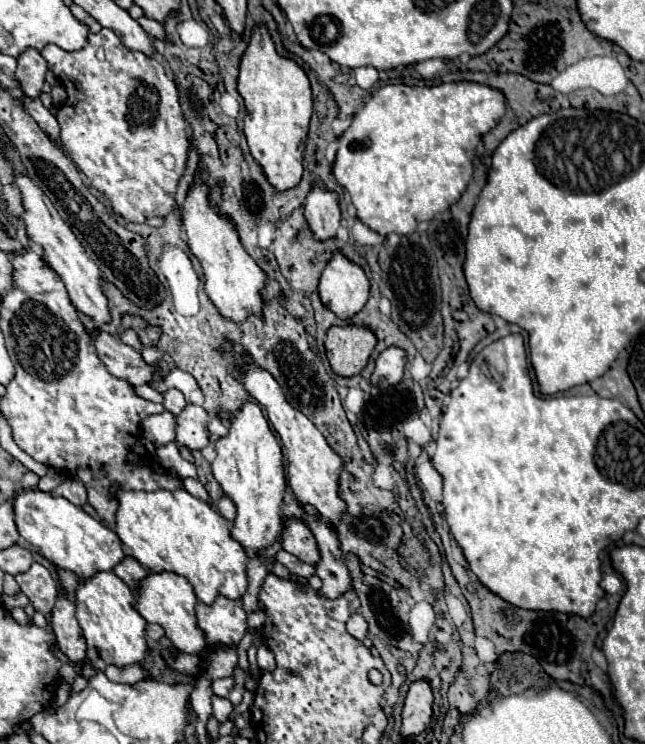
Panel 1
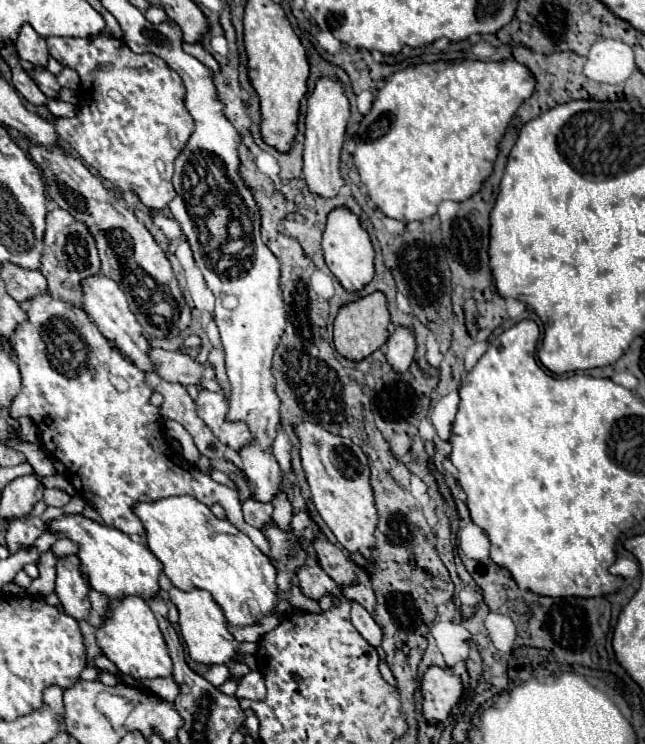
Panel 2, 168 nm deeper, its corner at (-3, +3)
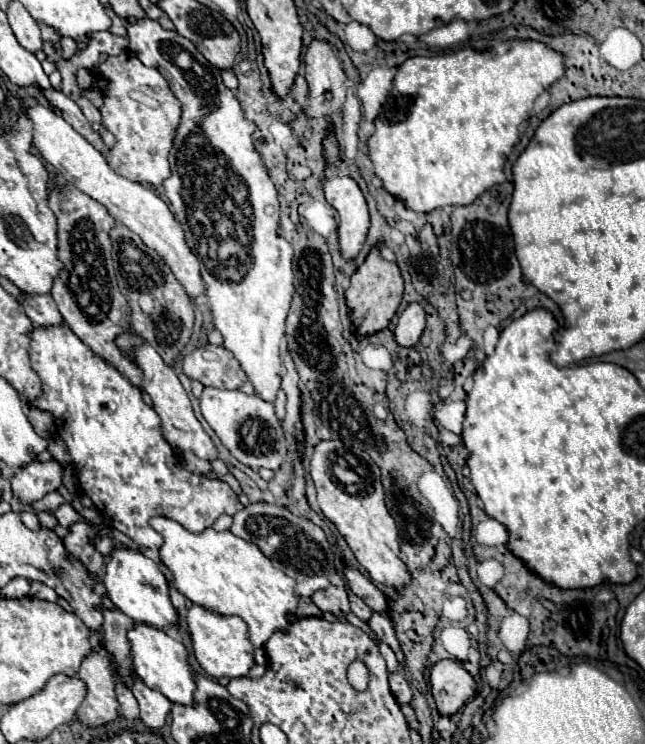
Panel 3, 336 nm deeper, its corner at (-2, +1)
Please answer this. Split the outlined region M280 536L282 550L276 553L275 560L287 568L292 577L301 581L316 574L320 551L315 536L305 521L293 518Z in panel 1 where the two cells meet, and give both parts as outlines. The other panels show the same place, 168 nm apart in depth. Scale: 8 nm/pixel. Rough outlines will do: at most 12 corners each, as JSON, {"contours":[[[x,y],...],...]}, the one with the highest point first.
{"contours":[[[293,518],[280,536],[282,549],[316,567],[321,558],[305,521]],[[285,549],[275,560],[301,581],[316,574],[316,567]]]}

